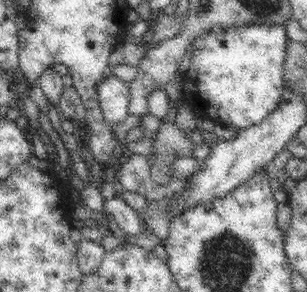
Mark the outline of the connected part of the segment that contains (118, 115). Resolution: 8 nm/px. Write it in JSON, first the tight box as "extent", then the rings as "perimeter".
{"extent":[96,72,130,126],"perimeter":[[[108,72],[96,89],[107,123],[110,126],[122,124],[130,116],[128,83]]]}

